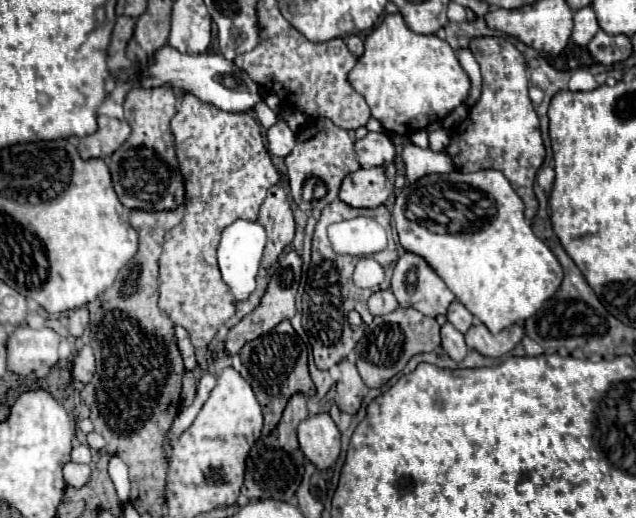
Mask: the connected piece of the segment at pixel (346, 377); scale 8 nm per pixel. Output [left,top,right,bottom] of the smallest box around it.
[337,359,365,413]

